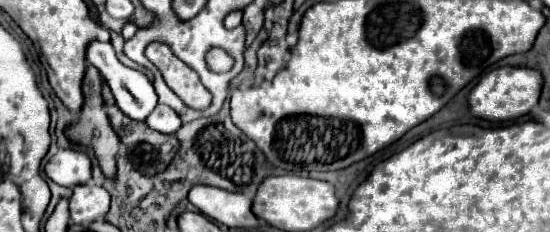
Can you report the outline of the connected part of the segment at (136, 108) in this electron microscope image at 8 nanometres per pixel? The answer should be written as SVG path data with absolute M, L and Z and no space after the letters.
M92 41L88 51L86 51L86 59L90 65L94 65L98 71L100 71L100 77L102 81L112 89L112 95L118 103L118 107L122 109L124 115L128 115L130 119L136 119L136 121L144 121L148 117L148 113L152 113L152 109L158 105L158 97L156 97L156 91L150 83L150 79L140 73L140 71L134 71L134 69L128 69L126 65L122 65L116 55L114 55L114 49L110 43L100 43L100 41Z

